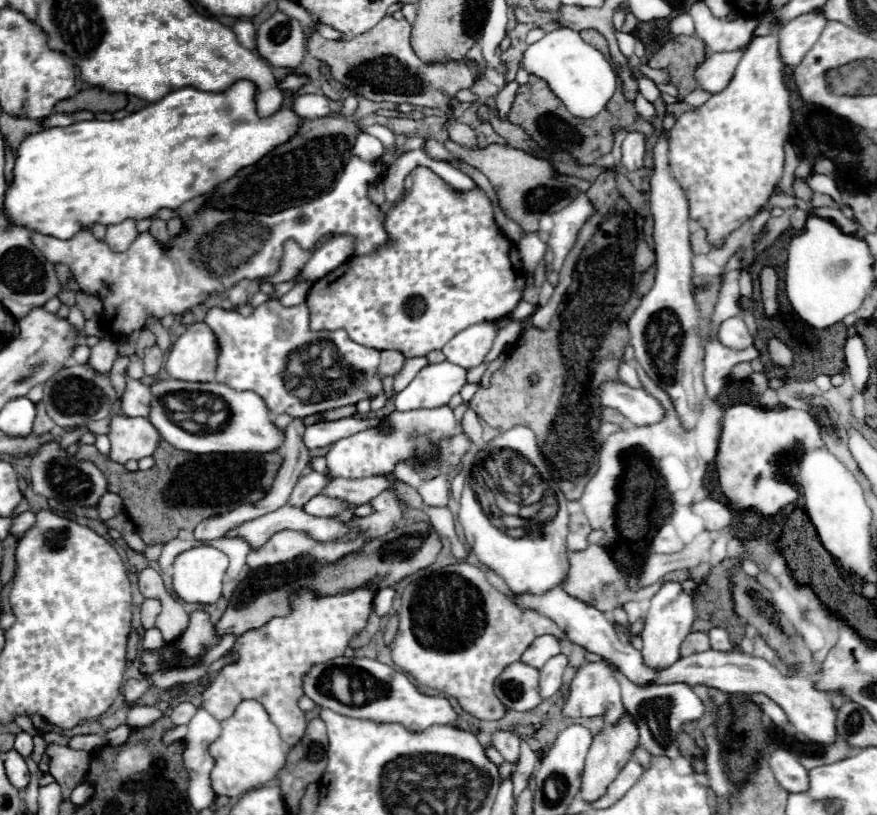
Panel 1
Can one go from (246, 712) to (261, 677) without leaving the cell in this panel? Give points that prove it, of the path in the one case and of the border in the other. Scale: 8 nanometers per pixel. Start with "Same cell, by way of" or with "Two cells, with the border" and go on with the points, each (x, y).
Two cells, with the border (221, 721), (232, 716), (240, 702), (244, 700), (257, 700), (266, 708), (272, 722), (278, 727), (282, 740), (289, 747)

